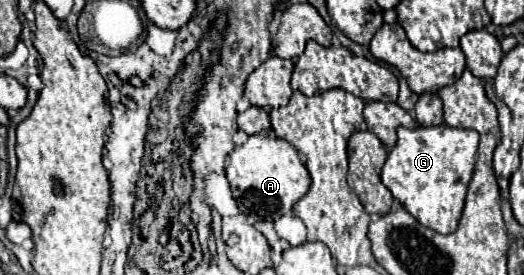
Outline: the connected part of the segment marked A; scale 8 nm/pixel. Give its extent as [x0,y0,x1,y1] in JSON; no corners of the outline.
[225,134,311,218]

